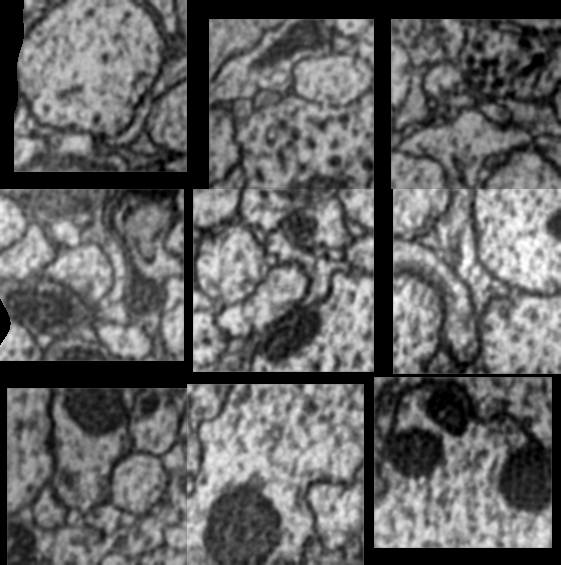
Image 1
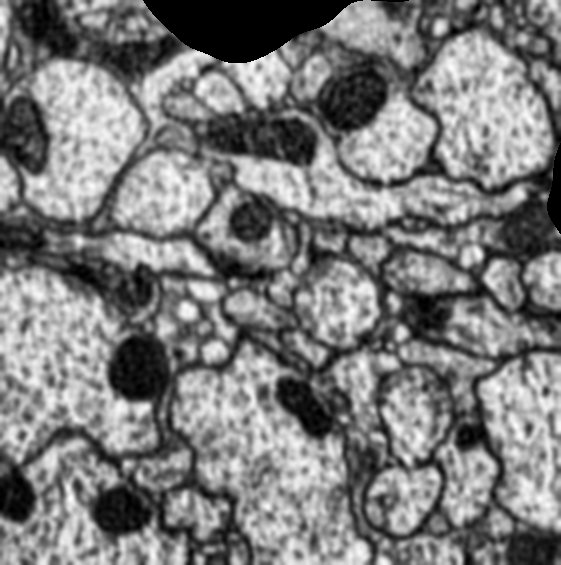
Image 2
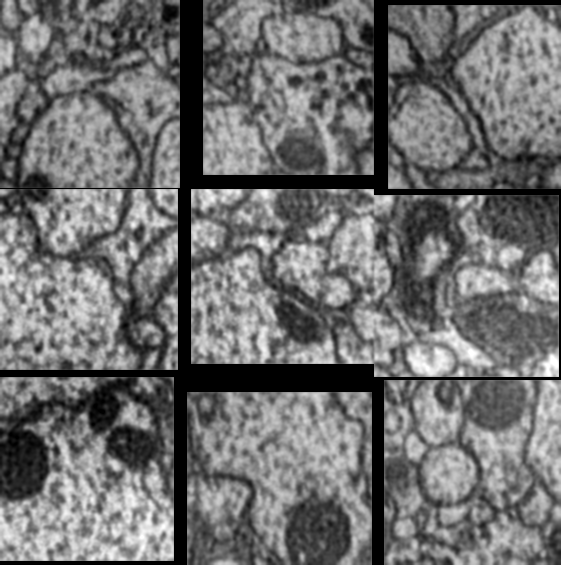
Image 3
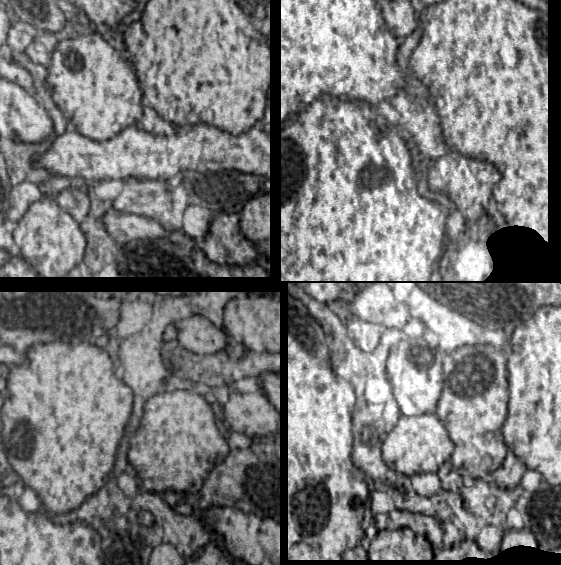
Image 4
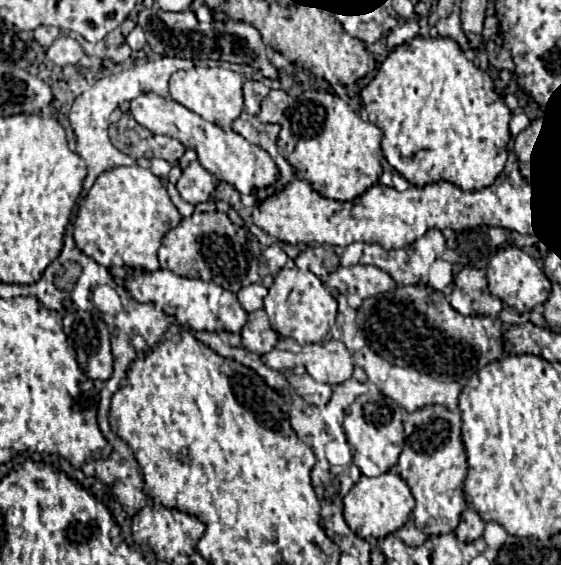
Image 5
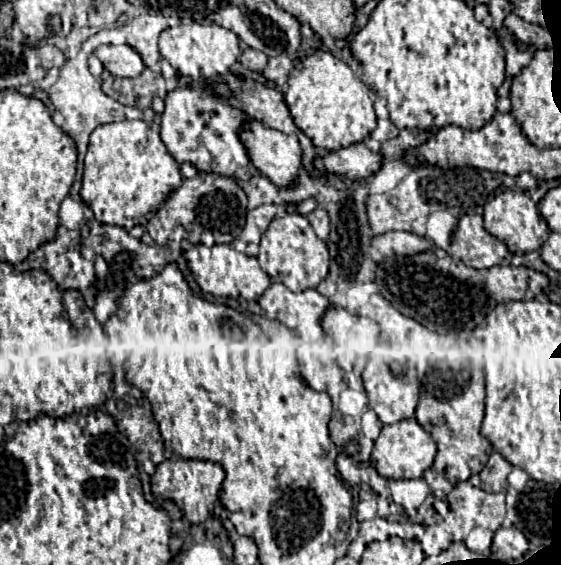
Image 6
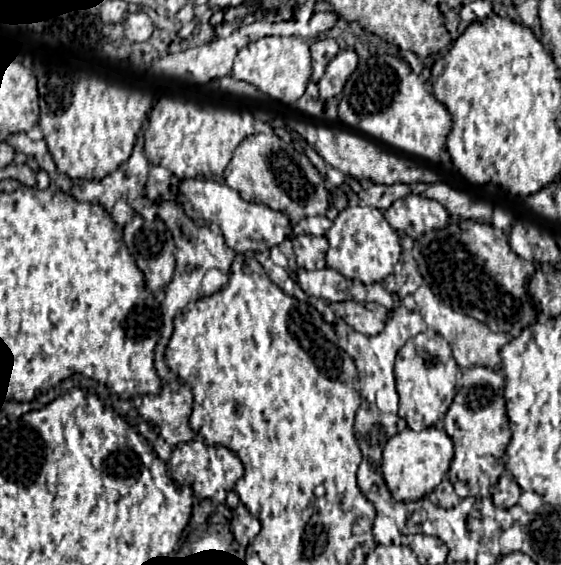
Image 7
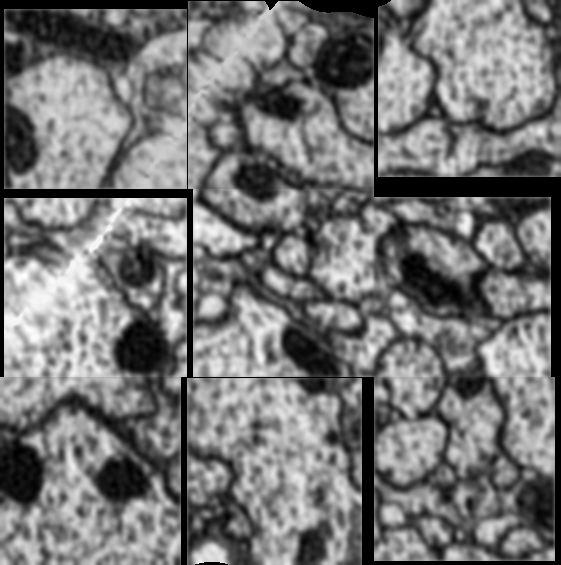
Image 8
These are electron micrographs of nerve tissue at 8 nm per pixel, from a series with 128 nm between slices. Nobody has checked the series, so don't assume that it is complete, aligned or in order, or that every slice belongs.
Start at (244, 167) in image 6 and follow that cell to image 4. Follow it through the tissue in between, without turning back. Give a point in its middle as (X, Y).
(249, 412)

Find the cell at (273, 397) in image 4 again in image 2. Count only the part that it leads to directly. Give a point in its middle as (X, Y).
(214, 89)

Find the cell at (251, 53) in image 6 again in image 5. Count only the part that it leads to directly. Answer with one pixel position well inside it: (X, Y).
(254, 92)

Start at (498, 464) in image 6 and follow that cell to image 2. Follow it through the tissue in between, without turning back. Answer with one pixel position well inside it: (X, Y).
(499, 524)

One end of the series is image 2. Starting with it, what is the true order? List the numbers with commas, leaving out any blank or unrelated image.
2, 8, 7, 5, 4, 6, 3, 1

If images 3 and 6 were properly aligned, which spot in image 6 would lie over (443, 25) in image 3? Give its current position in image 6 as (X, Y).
(342, 3)

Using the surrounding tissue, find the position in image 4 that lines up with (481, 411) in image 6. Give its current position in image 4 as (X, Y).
(505, 412)

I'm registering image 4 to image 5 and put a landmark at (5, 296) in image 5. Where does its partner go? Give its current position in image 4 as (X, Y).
(45, 512)

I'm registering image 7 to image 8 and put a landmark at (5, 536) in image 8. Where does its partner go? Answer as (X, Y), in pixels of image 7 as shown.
(0, 514)

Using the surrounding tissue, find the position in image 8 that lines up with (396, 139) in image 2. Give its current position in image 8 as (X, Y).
(392, 83)

